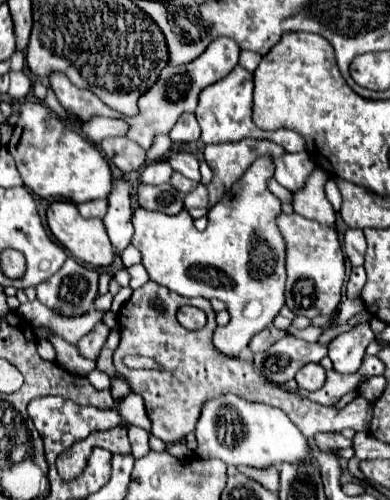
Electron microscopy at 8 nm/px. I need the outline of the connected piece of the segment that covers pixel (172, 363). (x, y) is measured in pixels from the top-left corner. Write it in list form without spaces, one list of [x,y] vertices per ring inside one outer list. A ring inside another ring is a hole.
[[[148,281],[144,287],[136,289],[132,297],[122,305],[118,311],[118,329],[120,329],[120,345],[114,353],[114,365],[120,371],[120,375],[128,381],[134,393],[144,397],[148,417],[152,421],[152,435],[162,439],[164,443],[178,443],[188,433],[194,431],[196,417],[200,413],[200,405],[208,397],[216,397],[220,393],[236,393],[250,401],[264,401],[268,405],[276,405],[282,409],[290,421],[300,429],[300,433],[308,439],[316,433],[332,431],[338,433],[346,427],[354,431],[368,431],[370,425],[370,401],[362,395],[354,397],[344,409],[336,407],[322,407],[314,401],[308,401],[300,397],[294,391],[288,391],[280,385],[274,385],[270,381],[264,381],[254,369],[252,363],[222,355],[212,345],[212,333],[216,329],[216,311],[212,309],[210,301],[204,297],[182,297],[178,293],[172,293],[170,289],[164,289],[152,281]],[[154,303],[164,305],[162,311],[154,309]],[[180,305],[196,305],[206,311],[208,323],[204,329],[188,331],[176,321],[176,311]],[[126,355],[144,355],[156,359],[164,371],[146,371],[146,369],[128,369],[124,365]]]

